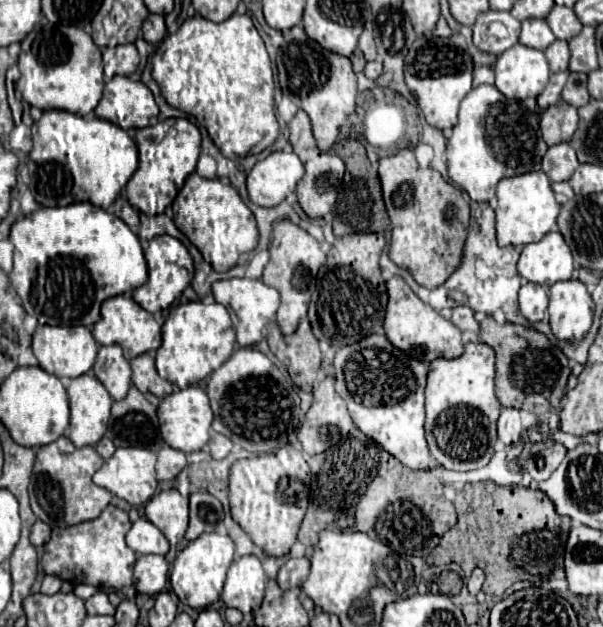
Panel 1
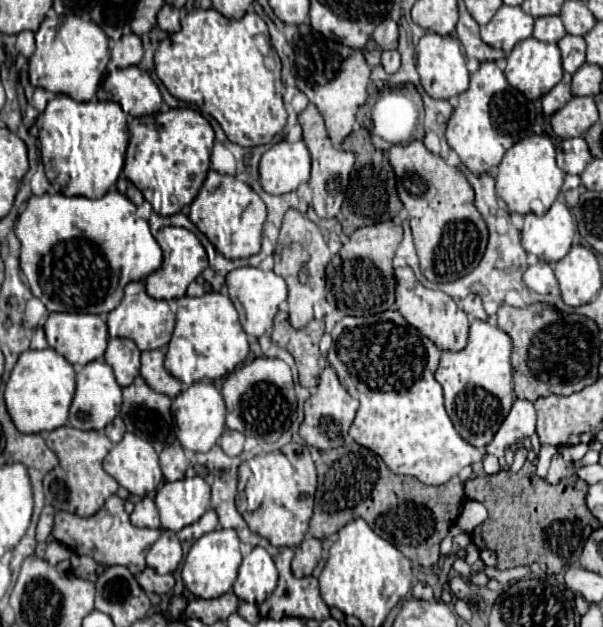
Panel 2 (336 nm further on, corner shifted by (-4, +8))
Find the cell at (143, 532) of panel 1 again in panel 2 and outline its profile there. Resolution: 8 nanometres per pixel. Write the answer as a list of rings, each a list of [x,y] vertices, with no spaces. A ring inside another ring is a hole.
[[[143,498],[135,504],[135,510],[131,514],[131,524],[139,528],[159,528],[159,512],[155,508],[155,502],[151,498]]]

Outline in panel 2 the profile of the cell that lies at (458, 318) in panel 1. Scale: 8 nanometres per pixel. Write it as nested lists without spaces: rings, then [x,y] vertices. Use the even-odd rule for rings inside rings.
[[[469,294],[465,300],[463,300],[463,310],[469,314],[469,316],[475,316],[479,320],[487,320],[487,314],[483,310],[483,304],[481,304],[481,298],[475,296],[475,294]]]

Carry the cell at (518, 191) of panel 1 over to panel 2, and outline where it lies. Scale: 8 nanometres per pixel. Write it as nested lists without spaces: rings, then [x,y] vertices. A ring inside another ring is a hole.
[[[527,136],[513,144],[499,164],[495,192],[507,204],[509,212],[543,215],[557,200],[565,172],[555,164],[555,146],[547,136]]]

